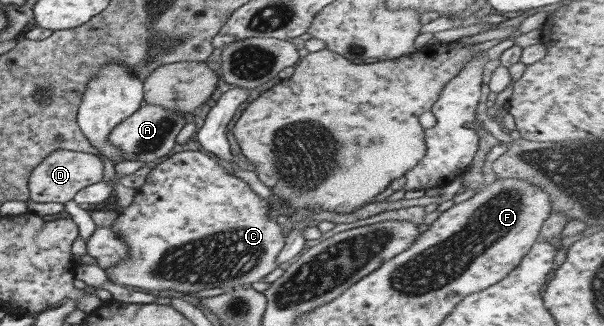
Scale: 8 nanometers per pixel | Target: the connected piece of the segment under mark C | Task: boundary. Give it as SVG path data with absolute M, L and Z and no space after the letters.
M186 150L174 153L156 164L147 173L144 183L135 191L136 195L132 199L132 203L112 223L113 227L111 229L127 244L129 257L124 262L110 267L108 270L104 270L110 282L120 286L132 285L134 287L141 287L146 290L173 289L174 291L190 293L200 291L201 289L214 289L214 287L229 289L234 286L248 286L254 283L254 281L262 281L262 277L268 275L270 271L275 269L274 261L277 259L278 253L282 250L285 242L285 238L280 231L286 225L282 218L278 218L275 221L268 219L268 211L274 211L276 209L272 208L275 200L272 198L261 199L257 197L244 181L237 178L234 174L229 174L229 171L216 164L216 161L211 158L210 154L202 150Z

